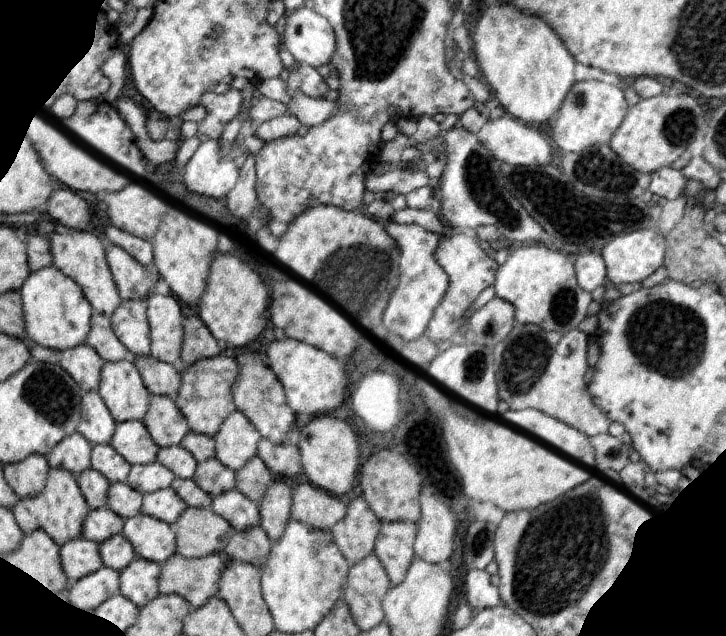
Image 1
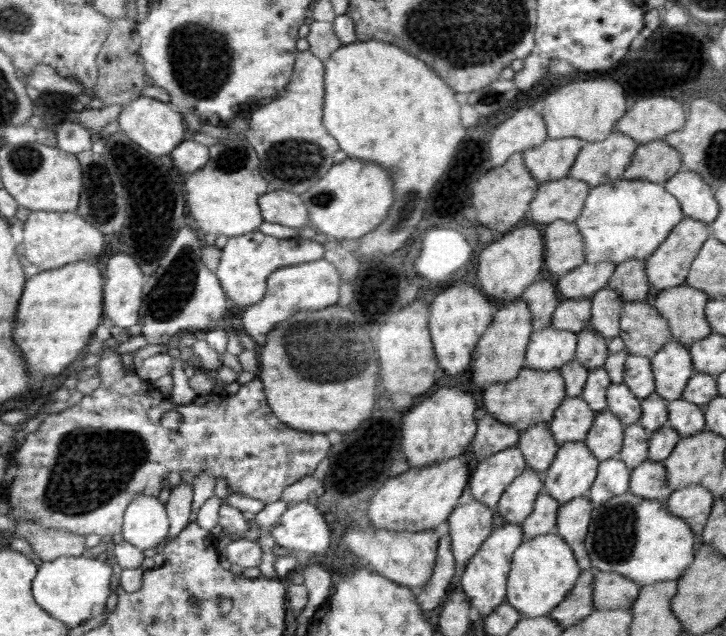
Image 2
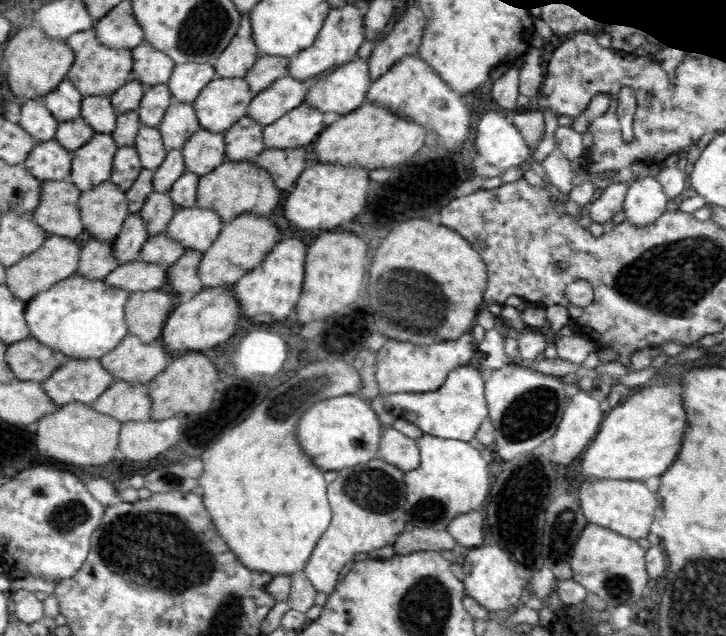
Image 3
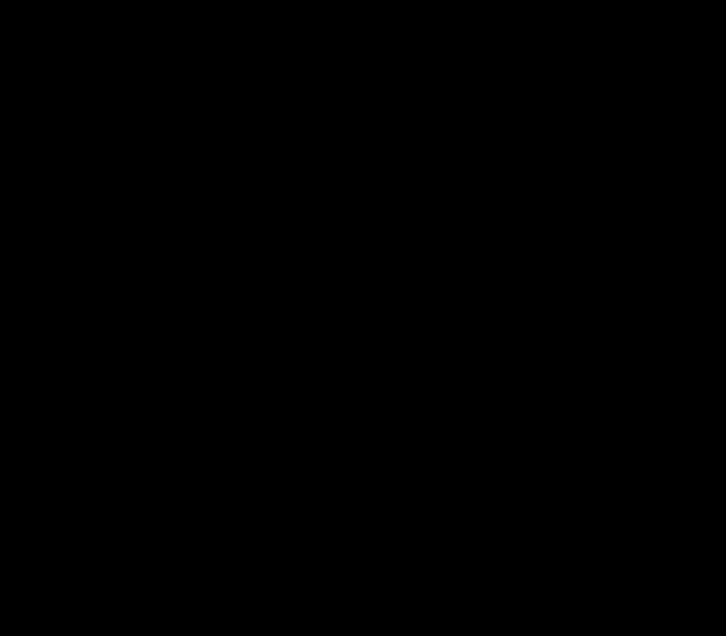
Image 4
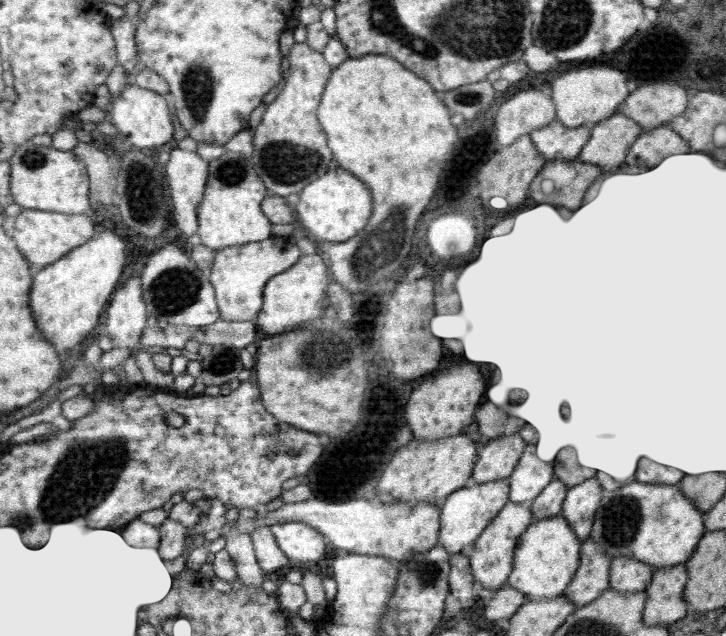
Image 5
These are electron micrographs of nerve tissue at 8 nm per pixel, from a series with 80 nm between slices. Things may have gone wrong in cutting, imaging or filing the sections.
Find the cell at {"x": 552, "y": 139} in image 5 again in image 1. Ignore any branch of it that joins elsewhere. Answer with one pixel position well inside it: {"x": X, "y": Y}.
{"x": 393, "y": 546}

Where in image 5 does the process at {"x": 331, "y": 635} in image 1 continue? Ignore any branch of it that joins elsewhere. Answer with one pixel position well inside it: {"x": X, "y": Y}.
{"x": 664, "y": 148}

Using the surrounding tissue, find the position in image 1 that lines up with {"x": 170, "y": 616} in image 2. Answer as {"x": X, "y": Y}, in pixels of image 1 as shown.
{"x": 216, "y": 0}

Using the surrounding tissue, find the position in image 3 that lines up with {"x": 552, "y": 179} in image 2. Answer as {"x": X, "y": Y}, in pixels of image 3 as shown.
{"x": 136, "y": 379}

